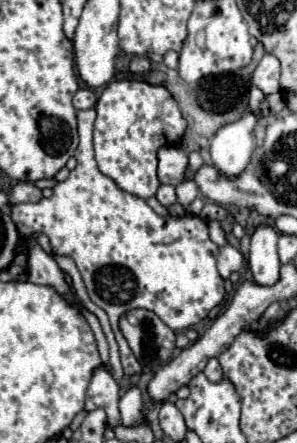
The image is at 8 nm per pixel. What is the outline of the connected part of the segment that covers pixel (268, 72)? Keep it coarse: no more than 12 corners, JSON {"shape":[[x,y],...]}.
{"shape":[[264,54],[252,84],[264,94],[280,90],[280,60]]}

